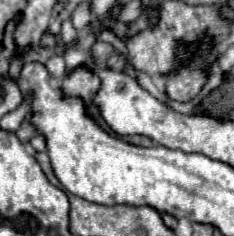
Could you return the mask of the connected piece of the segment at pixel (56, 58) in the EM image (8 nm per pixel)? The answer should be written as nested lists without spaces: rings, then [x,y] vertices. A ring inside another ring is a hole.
[[[54,54],[48,62],[46,62],[46,68],[50,70],[50,74],[56,78],[56,80],[62,80],[64,74],[66,74],[66,62],[60,54]]]

